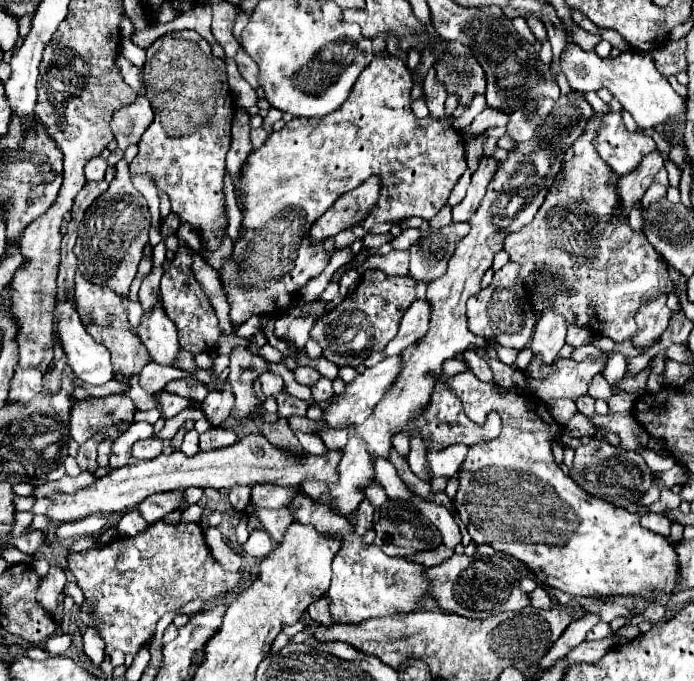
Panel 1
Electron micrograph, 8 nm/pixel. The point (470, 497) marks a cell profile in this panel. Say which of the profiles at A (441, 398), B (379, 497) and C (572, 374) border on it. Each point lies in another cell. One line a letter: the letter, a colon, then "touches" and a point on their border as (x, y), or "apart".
A: touches (473, 420)
B: apart
C: touches (534, 397)

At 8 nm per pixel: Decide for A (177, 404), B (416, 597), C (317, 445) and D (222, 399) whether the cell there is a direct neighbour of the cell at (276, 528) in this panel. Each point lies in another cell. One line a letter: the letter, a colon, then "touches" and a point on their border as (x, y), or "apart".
A: apart
B: touches (291, 513)
C: apart
D: apart

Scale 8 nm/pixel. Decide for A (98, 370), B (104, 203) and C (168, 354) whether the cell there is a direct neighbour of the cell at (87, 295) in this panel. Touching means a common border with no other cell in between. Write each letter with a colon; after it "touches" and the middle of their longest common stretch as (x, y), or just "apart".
A: touches (94, 339)
B: touches (99, 284)
C: touches (144, 346)

